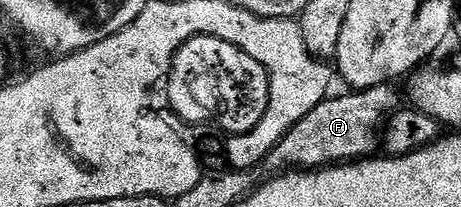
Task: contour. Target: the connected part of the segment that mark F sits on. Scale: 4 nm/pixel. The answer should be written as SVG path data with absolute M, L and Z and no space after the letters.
M393 86L367 87L355 90L350 95L342 95L339 99L327 97L322 100L308 117L304 117L289 131L283 139L276 144L264 160L264 167L270 173L285 173L291 169L321 169L331 165L357 161L375 154L380 147L380 130L383 121L399 106L398 95L393 91Z

